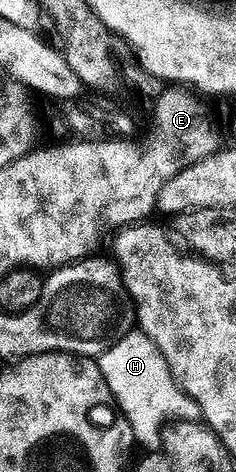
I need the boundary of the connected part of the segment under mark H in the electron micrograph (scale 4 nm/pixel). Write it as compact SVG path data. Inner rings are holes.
M130 331L122 335L111 347L107 347L96 358L97 366L101 368L102 379L110 389L110 395L119 410L120 416L129 420L129 429L133 437L142 445L142 450L157 451L161 447L161 426L170 419L174 421L201 421L201 409L196 401L181 388L173 378L173 372L165 373L167 359L163 355L157 357L160 351L155 343L143 332Z

